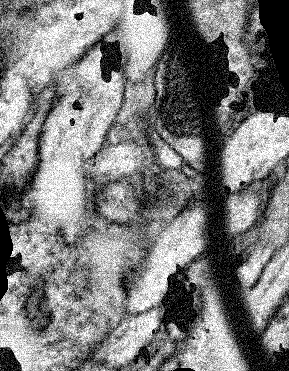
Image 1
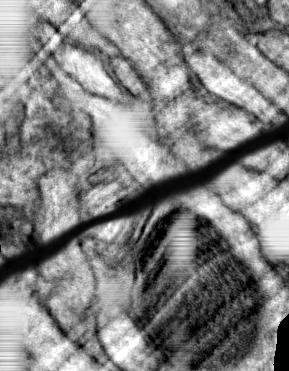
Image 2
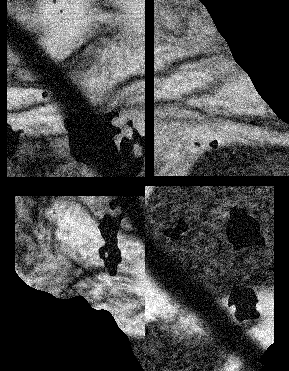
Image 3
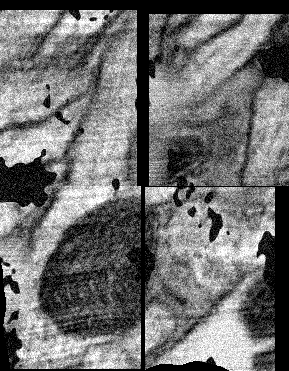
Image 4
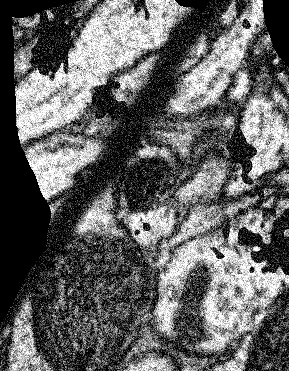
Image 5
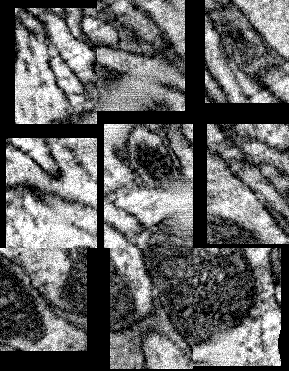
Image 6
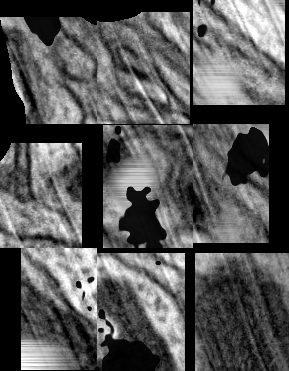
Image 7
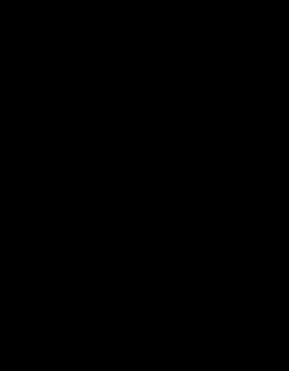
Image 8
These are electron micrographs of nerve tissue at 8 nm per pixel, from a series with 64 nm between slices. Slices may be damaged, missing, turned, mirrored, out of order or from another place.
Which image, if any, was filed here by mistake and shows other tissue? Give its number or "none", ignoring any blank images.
none

